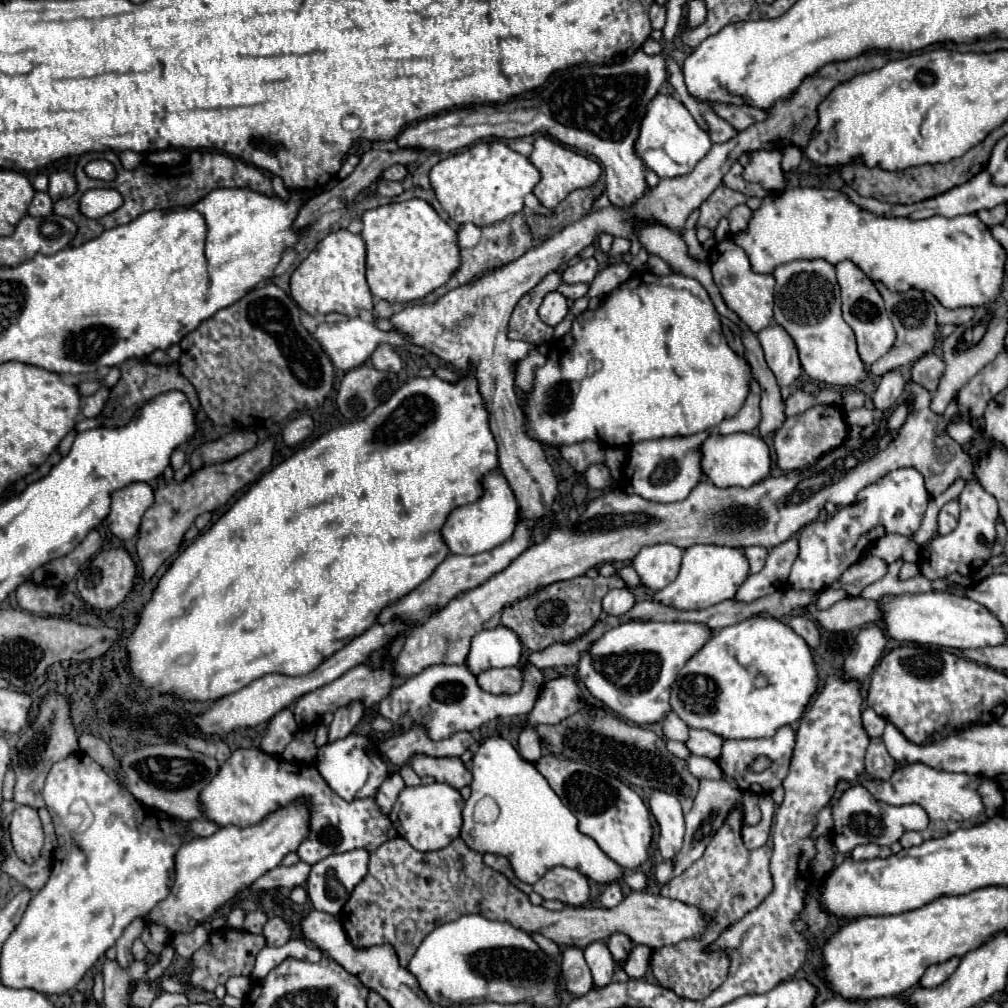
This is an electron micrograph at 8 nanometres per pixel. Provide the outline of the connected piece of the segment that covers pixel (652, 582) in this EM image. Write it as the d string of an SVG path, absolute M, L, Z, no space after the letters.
M655 544L643 548L631 566L637 570L643 586L651 590L661 590L673 582L679 574L683 550L673 544Z

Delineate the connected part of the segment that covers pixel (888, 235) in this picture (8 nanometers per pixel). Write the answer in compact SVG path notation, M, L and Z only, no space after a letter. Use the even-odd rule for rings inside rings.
M799 186L789 188L785 192L767 194L761 200L761 206L753 210L747 230L731 234L731 240L741 246L751 262L753 272L771 274L779 264L787 264L793 260L817 260L823 258L829 264L839 264L841 260L853 260L869 280L885 284L891 292L907 292L907 290L923 290L933 294L945 308L979 308L985 306L997 296L1001 296L1001 276L1007 260L1005 248L997 240L993 240L989 226L985 226L975 214L971 216L931 216L925 220L899 220L899 218L881 218L871 214L869 210L853 204L847 194L829 188L811 188ZM899 254L905 258L907 268L899 268Z

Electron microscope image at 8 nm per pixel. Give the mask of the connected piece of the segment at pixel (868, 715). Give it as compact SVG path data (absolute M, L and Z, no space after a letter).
M865 708L863 714L861 714L861 718L863 718L863 728L867 730L867 734L869 734L871 738L879 738L879 736L883 734L885 720L883 720L881 716L877 716L871 708Z

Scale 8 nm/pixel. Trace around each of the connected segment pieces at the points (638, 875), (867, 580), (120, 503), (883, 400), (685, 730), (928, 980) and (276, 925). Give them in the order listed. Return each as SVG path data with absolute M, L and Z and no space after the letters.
M631 872L631 874L627 874L625 880L631 890L645 890L647 888L647 876L643 872Z
M865 556L863 560L859 560L857 564L853 564L839 578L839 582L833 584L833 588L839 588L841 586L841 588L845 588L849 592L851 598L857 598L859 592L865 586L881 580L885 576L885 572L887 572L887 562L885 560L881 560L877 556Z
M133 482L111 494L111 512L107 516L109 530L119 540L137 534L145 510L153 504L153 490L145 482Z
M891 370L891 372L883 374L883 378L881 378L881 382L879 382L879 386L873 394L875 408L877 410L889 410L897 402L897 398L901 396L905 384L907 384L905 376L897 370Z
M669 712L663 720L663 734L669 738L669 740L679 740L679 742L685 742L687 736L689 736L689 726L675 714L675 712Z
M951 958L947 962L941 962L941 964L933 964L925 970L923 978L919 980L919 986L921 988L935 988L939 984L943 984L953 972L955 968L959 966L959 958Z
M275 916L265 924L263 936L267 940L267 946L281 946L291 938L291 928L283 918Z

